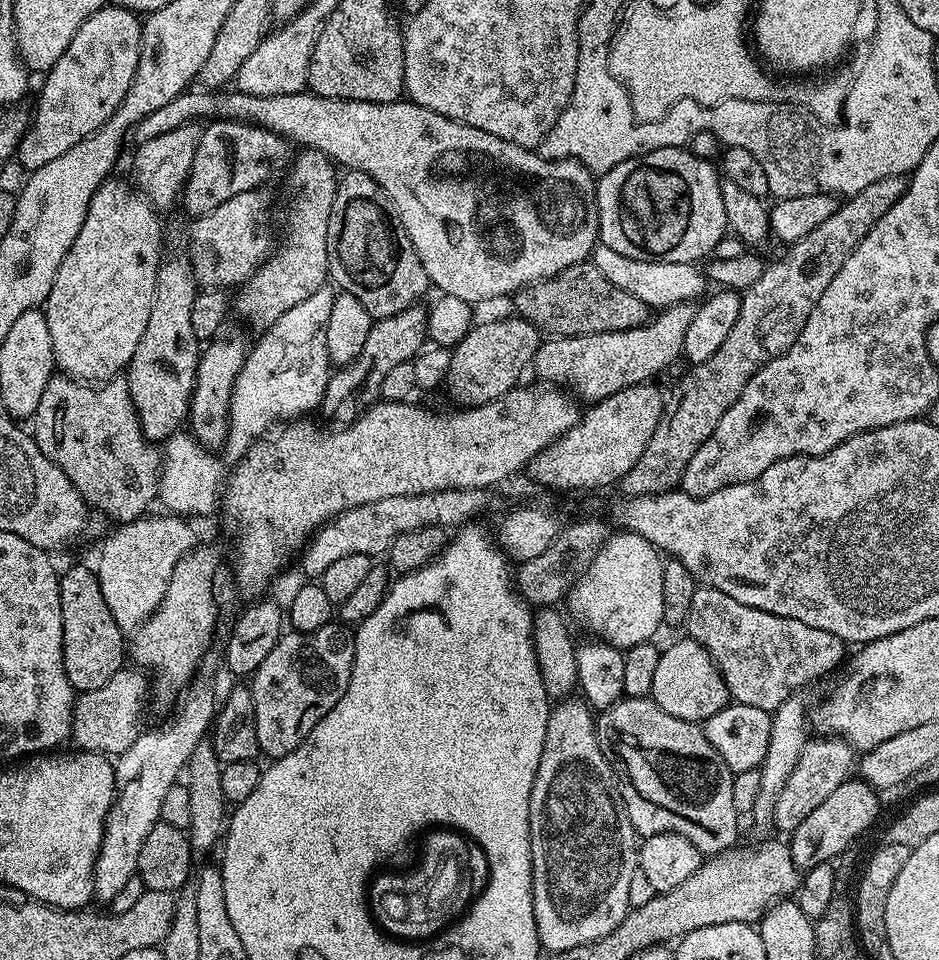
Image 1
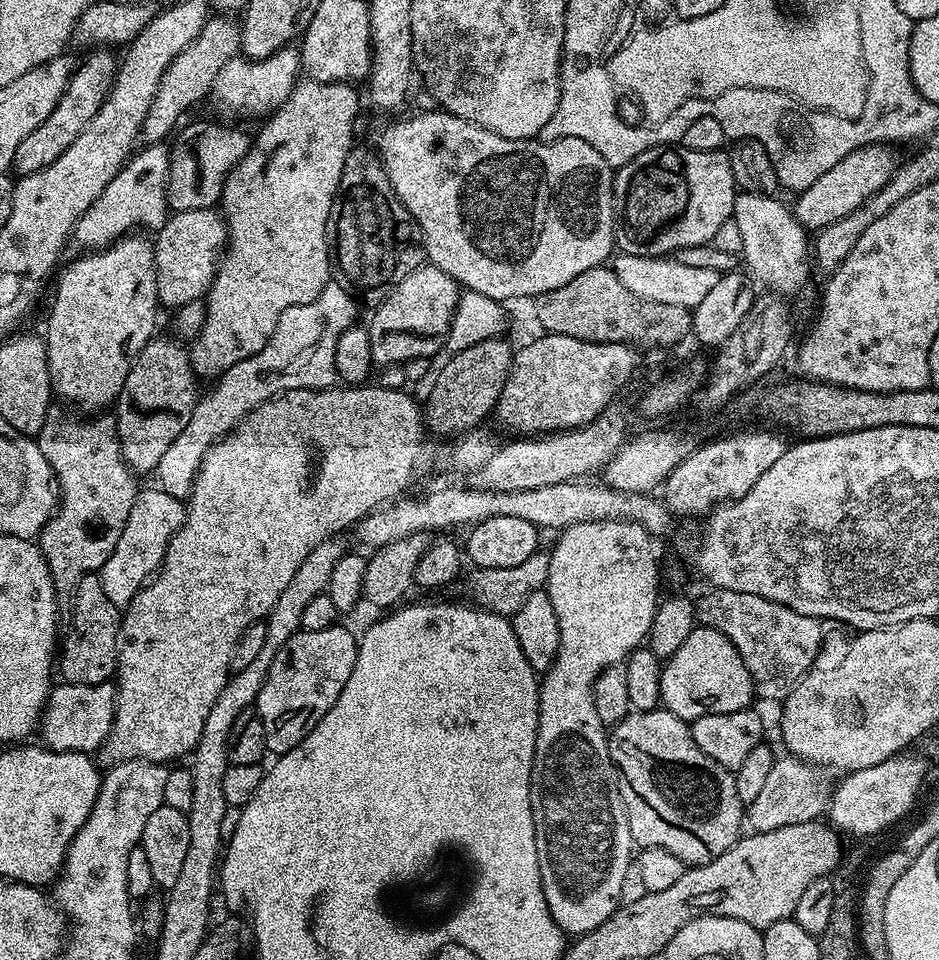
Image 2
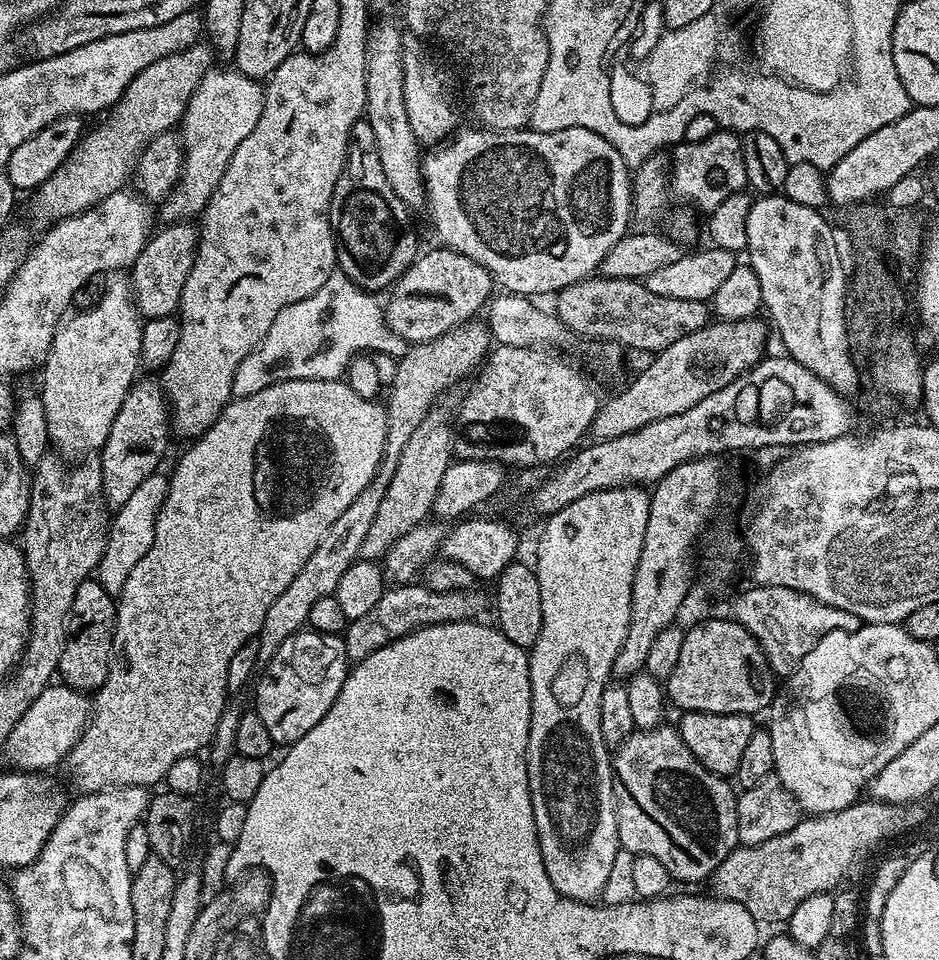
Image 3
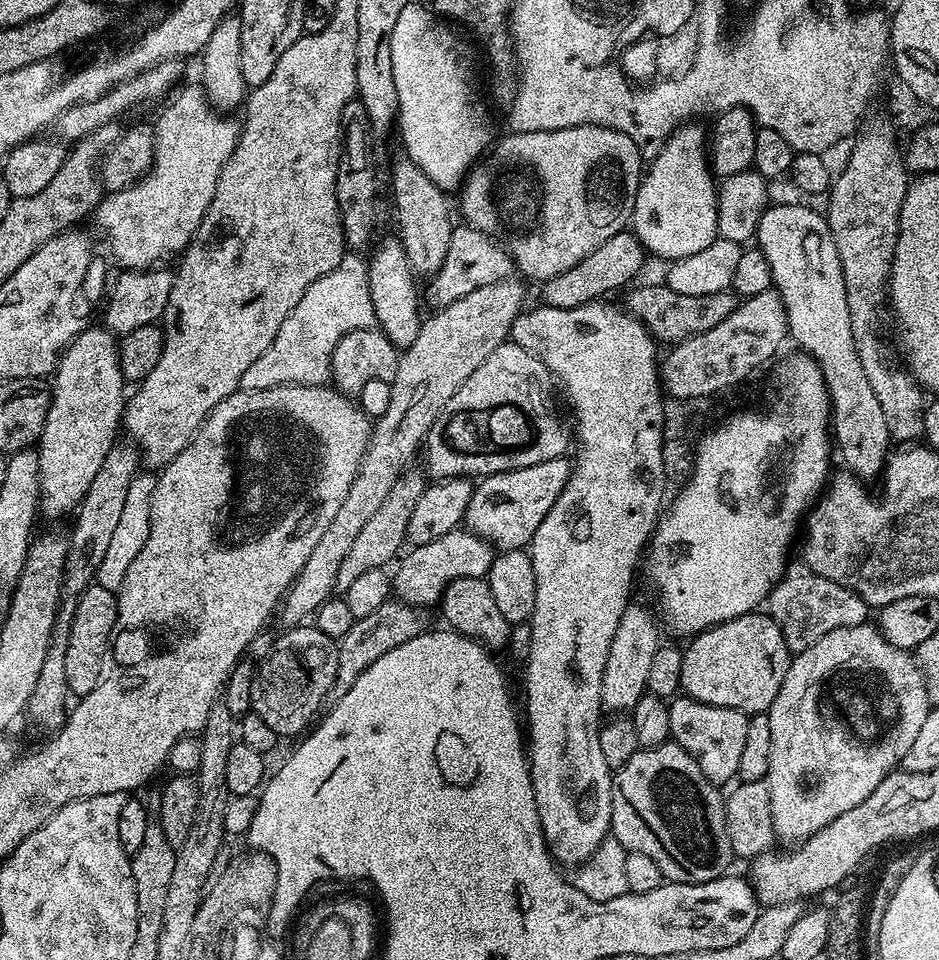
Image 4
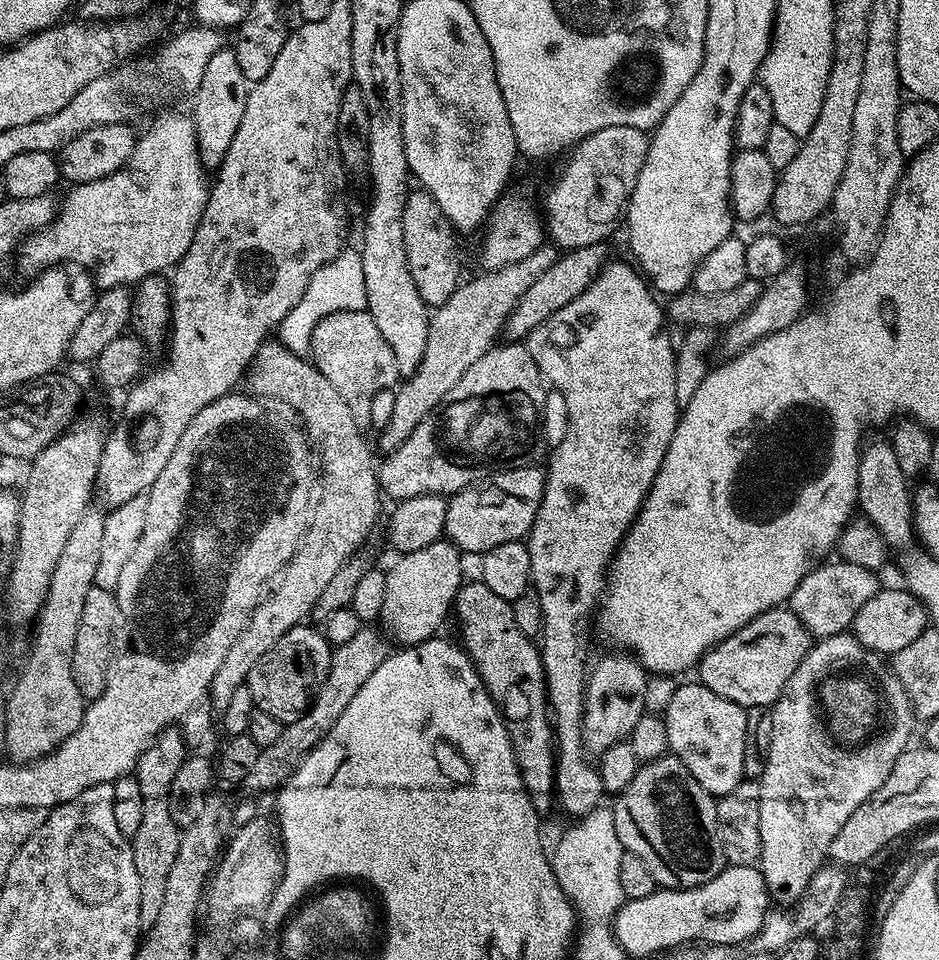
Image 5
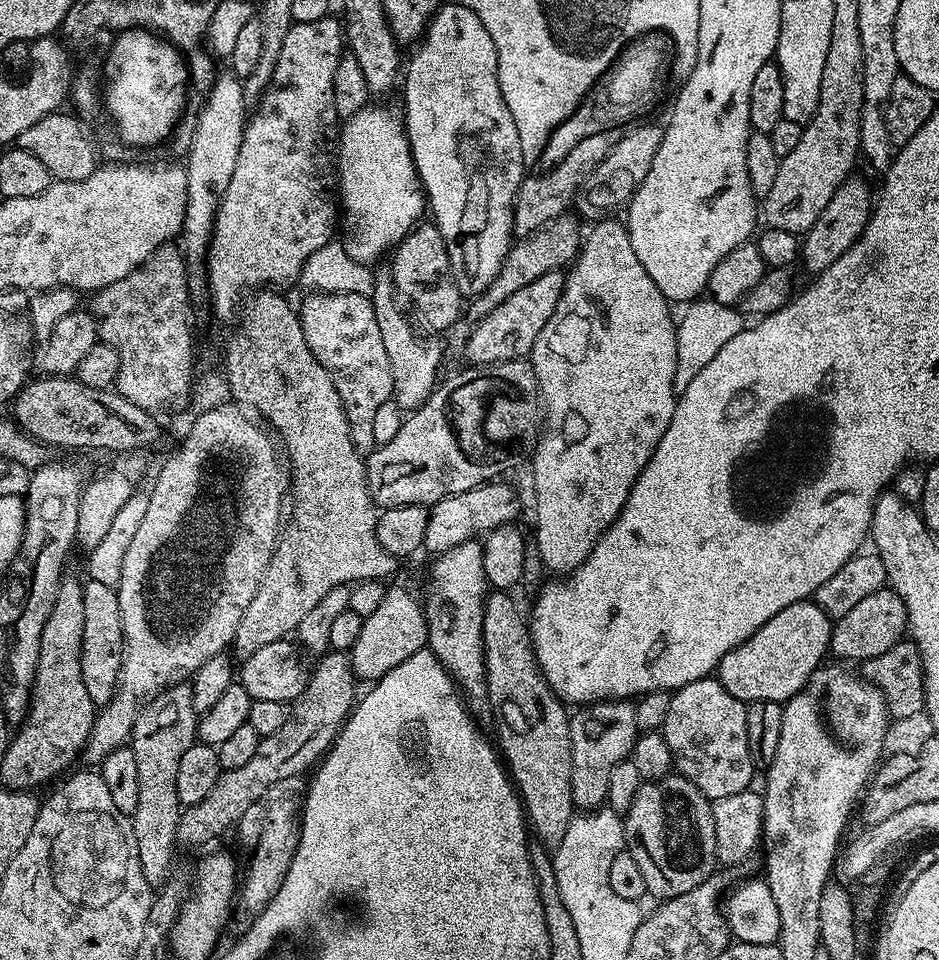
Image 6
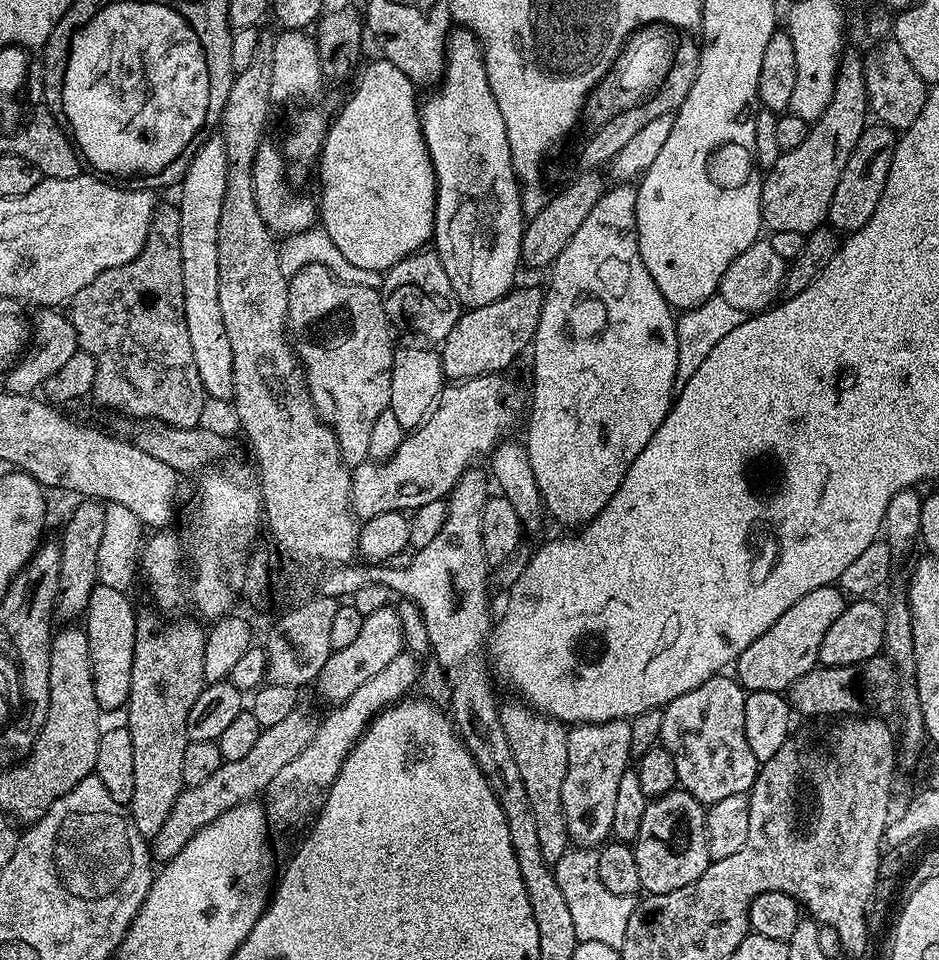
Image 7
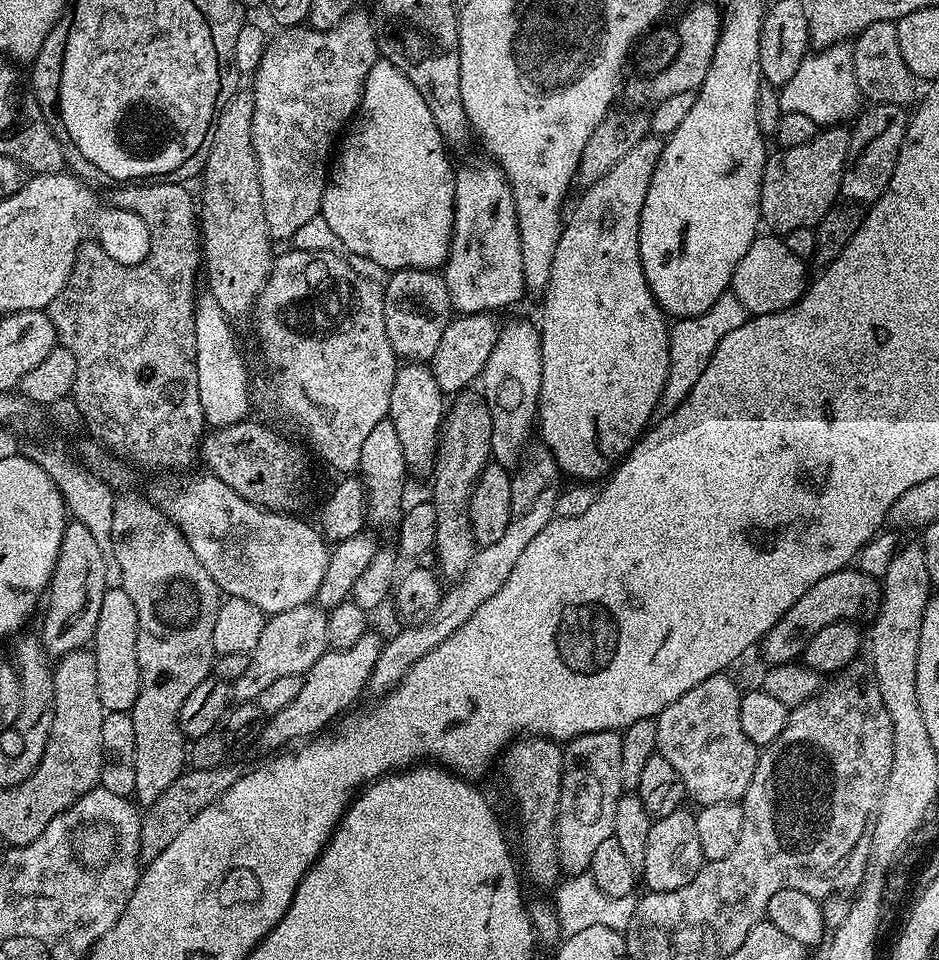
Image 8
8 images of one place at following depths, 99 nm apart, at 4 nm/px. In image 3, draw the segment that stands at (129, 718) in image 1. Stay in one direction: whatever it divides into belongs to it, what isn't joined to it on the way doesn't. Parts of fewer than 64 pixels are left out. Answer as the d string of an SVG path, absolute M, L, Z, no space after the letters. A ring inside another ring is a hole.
M53 682L48 685L34 702L18 718L18 726L10 730L10 738L2 746L4 760L9 769L23 772L47 773L56 763L67 757L68 751L78 742L88 724L90 715L90 700L85 693L77 688L70 688L63 682Z

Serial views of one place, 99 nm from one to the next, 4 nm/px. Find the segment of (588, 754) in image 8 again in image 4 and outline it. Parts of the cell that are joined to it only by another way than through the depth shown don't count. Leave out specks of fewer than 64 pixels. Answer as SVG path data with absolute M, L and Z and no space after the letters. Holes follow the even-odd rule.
M629 602L622 618L618 622L618 630L614 630L614 639L610 641L610 654L606 654L606 670L602 670L601 705L609 708L612 714L631 713L632 707L646 694L646 677L650 671L650 661L662 647L660 632L656 629L656 620L652 612L644 604Z

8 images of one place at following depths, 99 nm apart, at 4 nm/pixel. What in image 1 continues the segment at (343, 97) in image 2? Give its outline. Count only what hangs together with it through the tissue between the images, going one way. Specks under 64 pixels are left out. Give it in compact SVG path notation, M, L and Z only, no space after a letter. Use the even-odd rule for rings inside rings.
M304 150L292 168L292 184L296 187L296 209L288 220L288 237L264 261L263 266L245 284L239 285L234 296L234 312L256 330L269 328L286 310L306 302L314 290L325 287L329 279L326 226L330 226L330 210L338 183L337 165L323 152Z

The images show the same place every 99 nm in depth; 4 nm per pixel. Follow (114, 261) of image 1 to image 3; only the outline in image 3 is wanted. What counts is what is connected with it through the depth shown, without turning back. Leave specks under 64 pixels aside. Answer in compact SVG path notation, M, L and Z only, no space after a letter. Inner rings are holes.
M123 275L113 276L116 277L105 286L97 304L90 305L77 316L69 315L57 328L42 365L44 381L40 384L38 395L46 410L46 430L51 447L64 458L88 458L91 452L92 455L99 453L110 434L110 426L114 426L118 410L122 410L128 389L138 379L136 368L140 364L142 317L136 310L136 301L132 299L131 283L120 277Z

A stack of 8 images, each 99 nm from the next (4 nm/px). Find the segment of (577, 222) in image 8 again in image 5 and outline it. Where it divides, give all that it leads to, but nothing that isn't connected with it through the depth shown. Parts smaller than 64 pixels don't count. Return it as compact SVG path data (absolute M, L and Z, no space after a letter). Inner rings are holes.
M615 262L605 264L601 268L600 273L594 278L594 282L590 282L590 286L586 290L582 290L582 294L578 294L578 298L574 298L574 302L570 302L570 306L562 306L562 310L558 310L558 314L554 314L546 322L542 322L542 326L535 328L526 337L526 347L530 358L534 358L541 377L551 387L553 384L560 391L560 396L564 399L564 412L568 415L568 429L565 430L564 437L560 440L560 445L553 450L548 464L546 463L544 501L542 506L538 506L538 514L532 523L531 532L526 537L526 543L528 545L528 553L530 554L530 566L532 567L531 587L534 589L534 592L536 588L536 596L540 599L540 616L544 619L544 625L540 628L540 636L538 635L538 647L540 649L540 657L542 658L542 666L544 667L546 686L548 687L548 706L552 718L552 731L554 733L554 800L559 807L561 804L572 815L572 818L582 818L587 812L596 811L597 808L601 807L603 800L600 799L605 799L606 796L602 786L599 767L593 761L592 764L588 761L590 756L584 747L584 739L582 738L584 690L586 687L586 673L590 668L590 659L588 660L588 631L591 633L594 628L594 613L597 611L598 601L604 594L606 577L612 558L616 555L616 549L619 548L626 533L632 529L632 523L636 520L637 514L640 513L641 506L644 505L646 494L650 490L650 486L654 482L662 462L666 458L666 450L670 446L670 438L674 438L676 422L680 419L682 411L682 405L674 398L676 348L674 347L674 340L672 344L671 334L668 333L670 324L666 319L665 309L662 307L662 304L655 300L657 297L654 295L647 279L631 263L629 264L615 264Z

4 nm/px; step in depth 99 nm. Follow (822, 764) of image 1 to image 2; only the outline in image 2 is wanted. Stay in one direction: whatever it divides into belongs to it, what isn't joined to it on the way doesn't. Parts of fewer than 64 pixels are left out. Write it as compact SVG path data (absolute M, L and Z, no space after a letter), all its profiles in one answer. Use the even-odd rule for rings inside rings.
M791 754L777 755L774 766L763 789L758 793L758 798L746 806L746 824L752 832L769 832L770 830L782 830L782 826L798 826L802 822L820 820L828 811L828 805L834 791L833 781L828 781L829 773L819 764L812 764L808 760L800 760Z

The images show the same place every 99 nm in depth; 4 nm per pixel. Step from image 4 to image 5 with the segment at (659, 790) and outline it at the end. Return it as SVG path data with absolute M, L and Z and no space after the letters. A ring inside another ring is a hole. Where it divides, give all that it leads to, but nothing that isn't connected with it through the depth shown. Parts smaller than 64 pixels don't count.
M669 754L649 764L641 764L630 786L626 786L626 790L619 793L615 800L616 804L611 805L614 830L618 830L624 850L638 854L638 858L646 862L650 874L654 874L654 882L660 888L697 888L710 882L710 878L726 867L722 842L718 838L717 797L698 786L698 778L682 766L677 756Z

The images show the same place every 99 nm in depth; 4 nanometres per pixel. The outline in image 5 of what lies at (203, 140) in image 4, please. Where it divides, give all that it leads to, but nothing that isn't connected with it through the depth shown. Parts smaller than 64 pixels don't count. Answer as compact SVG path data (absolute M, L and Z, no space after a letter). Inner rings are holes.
M164 110L152 120L152 125L137 139L132 157L117 172L94 182L69 187L68 197L59 205L56 217L45 228L25 238L18 249L18 264L31 278L47 268L77 264L80 268L92 268L96 275L97 289L135 286L147 276L167 273L190 250L198 222L206 210L210 180L200 163L196 127L191 115Z

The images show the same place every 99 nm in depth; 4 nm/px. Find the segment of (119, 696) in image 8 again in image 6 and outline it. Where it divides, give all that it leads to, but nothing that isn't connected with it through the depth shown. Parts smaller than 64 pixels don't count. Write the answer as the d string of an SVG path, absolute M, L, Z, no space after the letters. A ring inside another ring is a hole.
M83 581L86 622L82 626L82 682L90 693L90 702L98 706L108 704L120 687L120 667L124 653L122 634L122 610L118 606L118 594L114 588L102 582Z

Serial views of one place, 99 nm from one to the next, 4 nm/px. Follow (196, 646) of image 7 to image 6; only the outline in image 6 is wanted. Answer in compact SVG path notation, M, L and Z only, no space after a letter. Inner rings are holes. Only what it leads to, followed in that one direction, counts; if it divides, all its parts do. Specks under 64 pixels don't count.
M188 682L173 684L171 688L155 693L140 709L134 722L130 747L134 750L134 759L138 762L138 806L132 811L130 819L134 830L134 842L138 842L138 862L142 862L142 874L146 874L146 882L153 886L167 881L172 855L178 852L176 831L182 805L178 798L177 771L181 765L182 754L189 750L192 744L197 743L197 723L198 714L192 705L192 686Z

